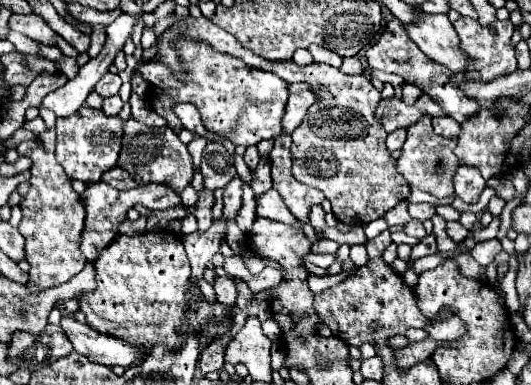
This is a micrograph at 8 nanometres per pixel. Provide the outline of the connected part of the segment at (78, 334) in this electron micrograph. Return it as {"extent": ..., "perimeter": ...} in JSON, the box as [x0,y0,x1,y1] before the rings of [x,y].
{"extent":[60,316,146,368],"perimeter":[[[64,316],[60,326],[74,344],[74,350],[78,354],[84,354],[94,364],[104,364],[104,366],[120,364],[128,368],[146,356],[140,350],[140,346],[130,346],[130,342],[122,338],[114,338],[112,334],[102,334],[94,330],[90,324],[82,324],[72,316]]]}

